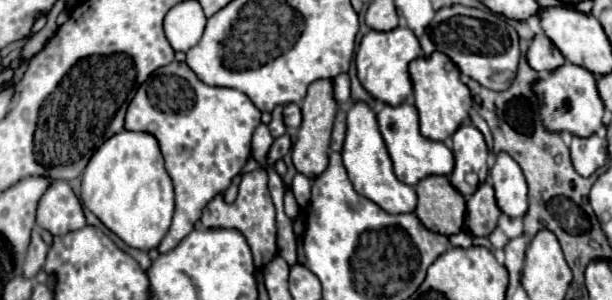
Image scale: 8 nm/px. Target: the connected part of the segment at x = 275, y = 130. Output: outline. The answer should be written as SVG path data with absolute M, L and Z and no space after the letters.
M279 105L273 110L273 120L269 122L269 130L271 130L271 136L273 138L279 138L281 134L285 134L285 126L283 126L282 120L282 105Z

